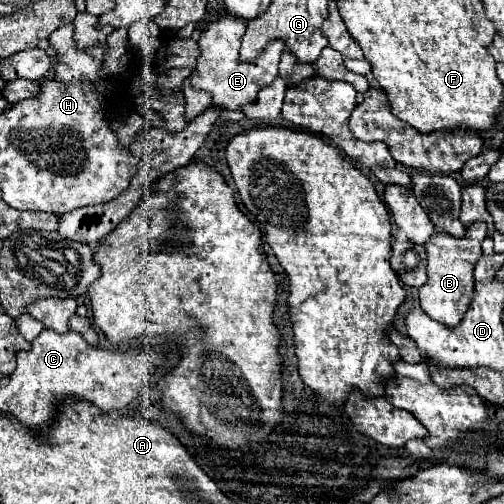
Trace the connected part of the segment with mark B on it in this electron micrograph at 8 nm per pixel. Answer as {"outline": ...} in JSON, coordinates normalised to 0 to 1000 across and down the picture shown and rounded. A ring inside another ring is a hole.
{"outline":[[[940,438],[925,450],[925,466],[913,474],[901,474],[897,466],[885,462],[865,462],[861,474],[853,470],[841,490],[849,506],[849,558],[829,573],[833,585],[833,605],[845,617],[845,625],[861,629],[885,649],[905,649],[925,621],[925,609],[933,605],[933,585],[937,585],[937,562],[940,562],[940,522],[956,506],[956,478],[964,470],[964,442],[960,438]]]}

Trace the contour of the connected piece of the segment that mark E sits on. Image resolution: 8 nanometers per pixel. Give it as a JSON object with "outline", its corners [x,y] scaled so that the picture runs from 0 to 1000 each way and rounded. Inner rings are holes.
{"outline":[[[448,30],[448,34],[437,34],[433,42],[417,46],[413,58],[393,77],[401,109],[389,121],[377,161],[385,173],[397,173],[397,177],[409,177],[421,185],[421,208],[433,208],[444,216],[476,216],[480,208],[504,200],[508,185],[524,169],[536,169],[552,153],[552,125],[556,125],[556,109],[563,101],[563,85],[556,77],[548,77],[504,121],[480,121],[472,101],[476,101],[476,77],[480,77],[484,62],[488,62],[484,38]]]}

